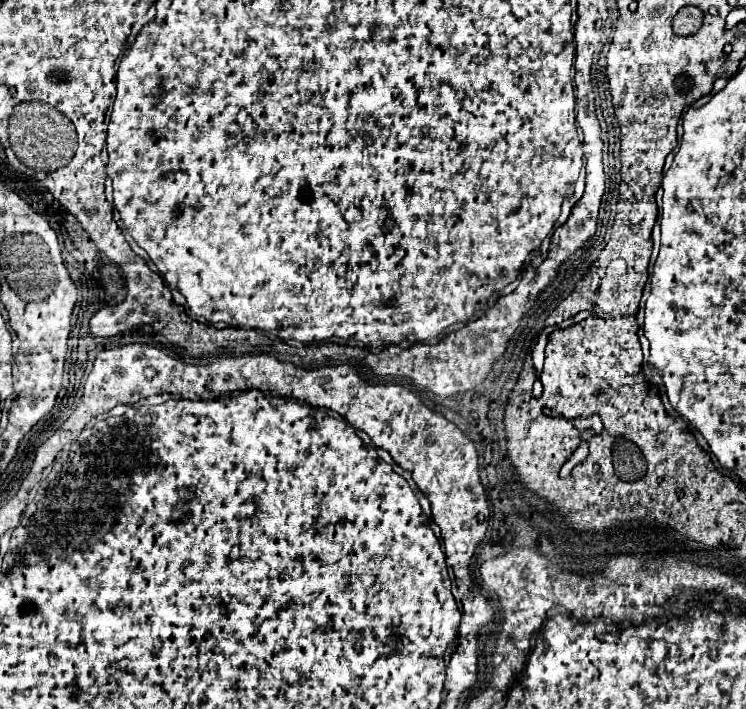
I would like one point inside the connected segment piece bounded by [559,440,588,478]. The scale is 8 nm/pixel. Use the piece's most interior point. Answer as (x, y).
(580, 454)

